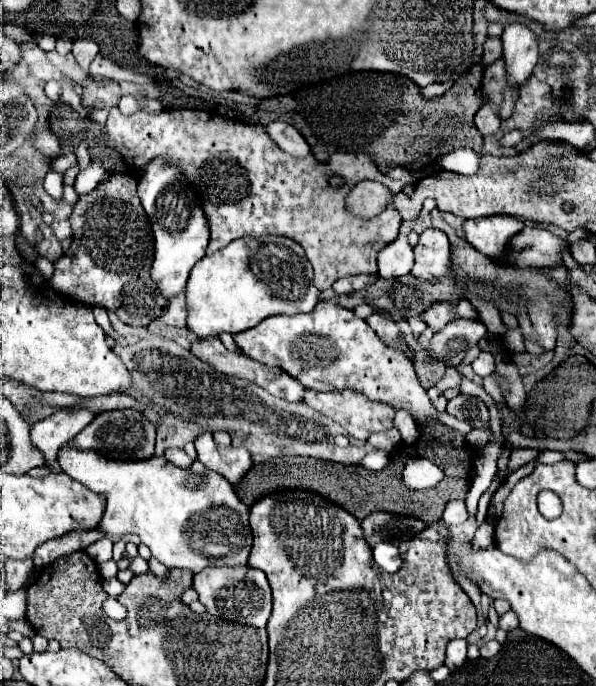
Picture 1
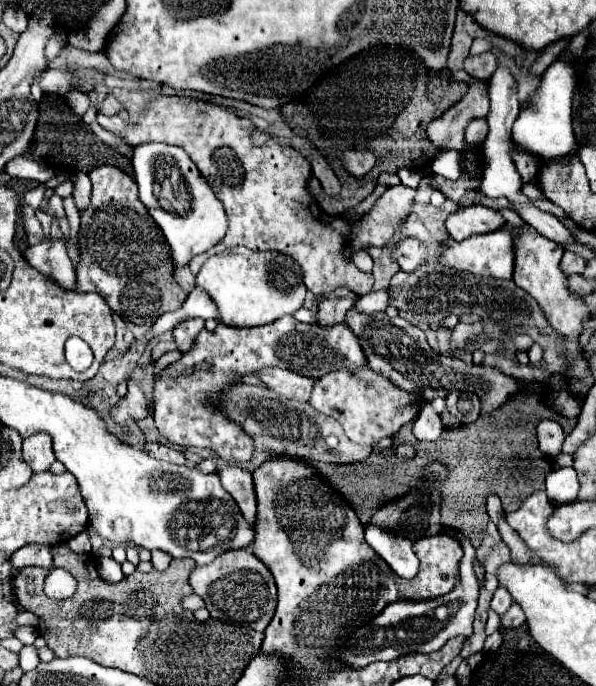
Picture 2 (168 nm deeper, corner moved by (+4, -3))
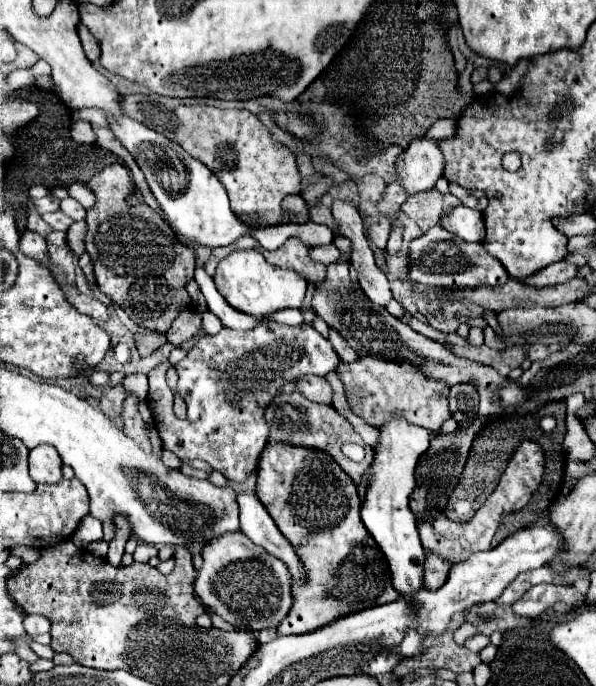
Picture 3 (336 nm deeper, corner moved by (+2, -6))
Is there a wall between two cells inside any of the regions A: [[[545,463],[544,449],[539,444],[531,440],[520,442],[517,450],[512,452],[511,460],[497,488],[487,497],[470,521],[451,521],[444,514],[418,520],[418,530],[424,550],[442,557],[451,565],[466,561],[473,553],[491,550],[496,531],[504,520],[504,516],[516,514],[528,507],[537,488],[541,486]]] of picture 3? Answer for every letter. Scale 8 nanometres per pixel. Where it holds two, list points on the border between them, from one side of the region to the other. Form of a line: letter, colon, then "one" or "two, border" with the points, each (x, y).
A: one

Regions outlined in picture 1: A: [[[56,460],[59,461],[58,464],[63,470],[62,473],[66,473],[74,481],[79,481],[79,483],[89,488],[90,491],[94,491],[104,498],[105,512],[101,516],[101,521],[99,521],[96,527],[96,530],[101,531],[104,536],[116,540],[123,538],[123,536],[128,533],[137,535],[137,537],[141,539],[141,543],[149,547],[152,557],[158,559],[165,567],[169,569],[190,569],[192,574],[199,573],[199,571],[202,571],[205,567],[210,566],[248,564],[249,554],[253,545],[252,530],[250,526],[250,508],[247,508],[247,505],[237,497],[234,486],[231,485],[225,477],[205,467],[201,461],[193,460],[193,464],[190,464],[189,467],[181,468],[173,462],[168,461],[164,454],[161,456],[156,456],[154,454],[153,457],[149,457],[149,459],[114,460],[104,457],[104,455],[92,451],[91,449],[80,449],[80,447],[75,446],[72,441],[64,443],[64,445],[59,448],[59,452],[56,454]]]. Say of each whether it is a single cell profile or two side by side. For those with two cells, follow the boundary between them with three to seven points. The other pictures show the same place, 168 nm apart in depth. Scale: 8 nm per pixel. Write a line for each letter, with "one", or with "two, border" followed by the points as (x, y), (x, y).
A: one

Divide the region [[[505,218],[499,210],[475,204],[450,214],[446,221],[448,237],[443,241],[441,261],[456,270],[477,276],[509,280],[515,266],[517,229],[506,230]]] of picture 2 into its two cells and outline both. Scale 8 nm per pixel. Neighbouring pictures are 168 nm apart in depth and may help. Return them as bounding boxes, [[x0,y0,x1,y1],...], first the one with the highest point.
[[446,204,507,242],[441,228,519,280]]

